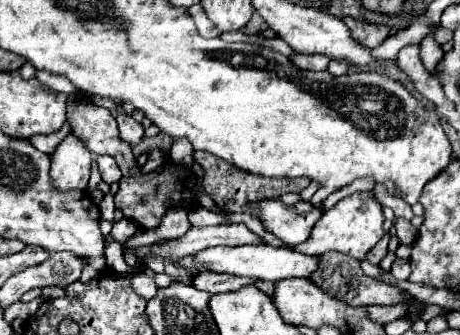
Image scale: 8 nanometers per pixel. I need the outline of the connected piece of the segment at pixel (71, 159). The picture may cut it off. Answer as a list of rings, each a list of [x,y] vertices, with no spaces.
[[[68,134],[52,152],[50,182],[56,190],[88,190],[92,152],[74,134]]]

